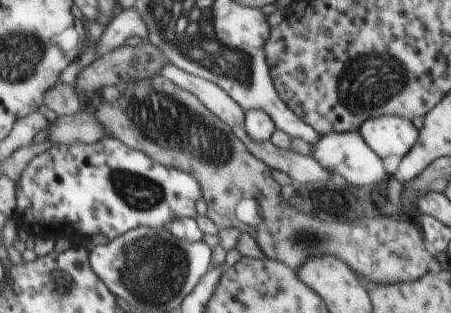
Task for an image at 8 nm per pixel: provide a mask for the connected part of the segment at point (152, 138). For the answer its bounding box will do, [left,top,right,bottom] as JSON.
[95,74,435,284]

